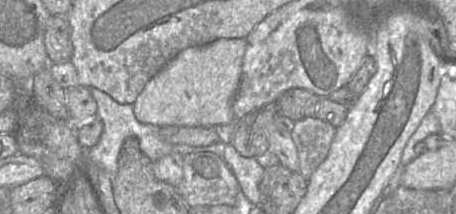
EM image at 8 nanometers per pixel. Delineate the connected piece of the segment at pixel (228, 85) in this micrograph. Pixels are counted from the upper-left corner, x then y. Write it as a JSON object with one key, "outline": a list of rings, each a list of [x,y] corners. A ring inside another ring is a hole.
{"outline":[[[221,38],[207,45],[184,49],[147,82],[132,104],[135,117],[141,123],[157,126],[216,127],[233,123],[232,103],[241,81],[246,46],[245,38]]]}

